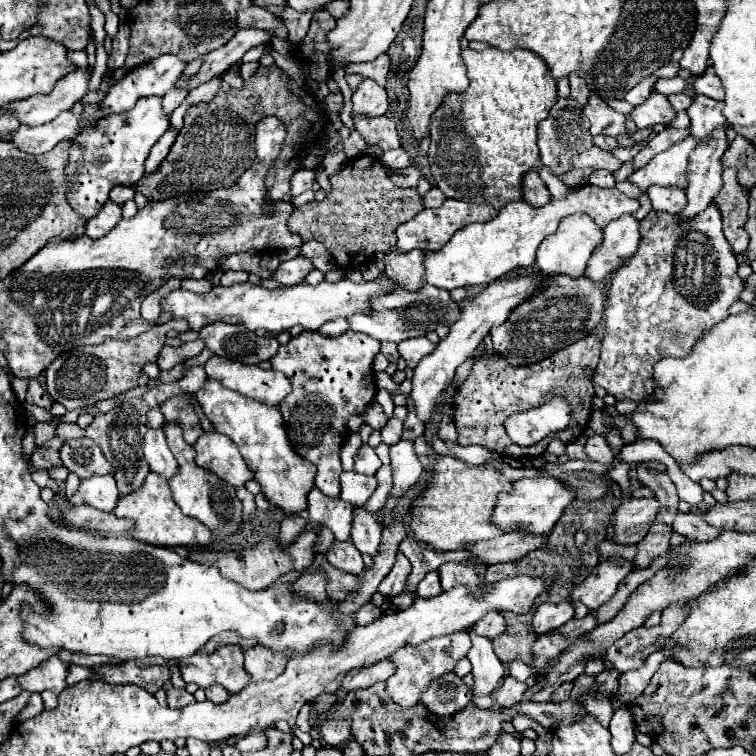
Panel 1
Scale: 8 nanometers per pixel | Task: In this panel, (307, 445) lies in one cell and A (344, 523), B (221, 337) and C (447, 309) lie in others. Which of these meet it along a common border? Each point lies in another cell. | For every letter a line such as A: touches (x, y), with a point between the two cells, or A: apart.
A: touches (324, 494)
B: touches (275, 353)
C: touches (366, 335)

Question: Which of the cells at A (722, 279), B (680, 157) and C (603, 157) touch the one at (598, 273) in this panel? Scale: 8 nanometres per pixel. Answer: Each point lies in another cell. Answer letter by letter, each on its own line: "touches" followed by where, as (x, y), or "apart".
A: touches (630, 256)
B: apart
C: apart

